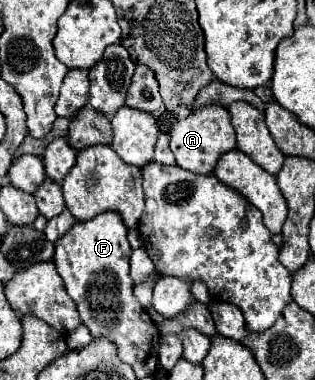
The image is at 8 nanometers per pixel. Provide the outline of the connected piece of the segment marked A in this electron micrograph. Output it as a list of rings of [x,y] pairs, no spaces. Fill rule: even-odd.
[[[209,103],[207,107],[199,107],[195,111],[191,111],[189,117],[179,119],[173,125],[169,137],[171,137],[171,151],[175,155],[177,165],[191,173],[211,173],[217,159],[223,153],[235,149],[235,145],[237,145],[229,111],[225,107],[219,107],[219,103],[217,105]]]

